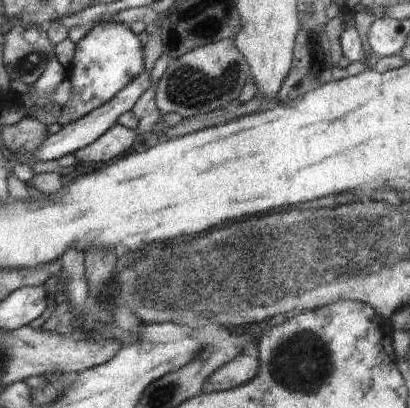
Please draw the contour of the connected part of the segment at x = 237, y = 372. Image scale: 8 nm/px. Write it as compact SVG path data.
M241 352L224 367L214 371L208 377L208 381L204 381L203 389L208 392L236 389L240 385L246 385L248 381L252 381L252 377L258 375L258 367L260 367L259 357L252 357Z

